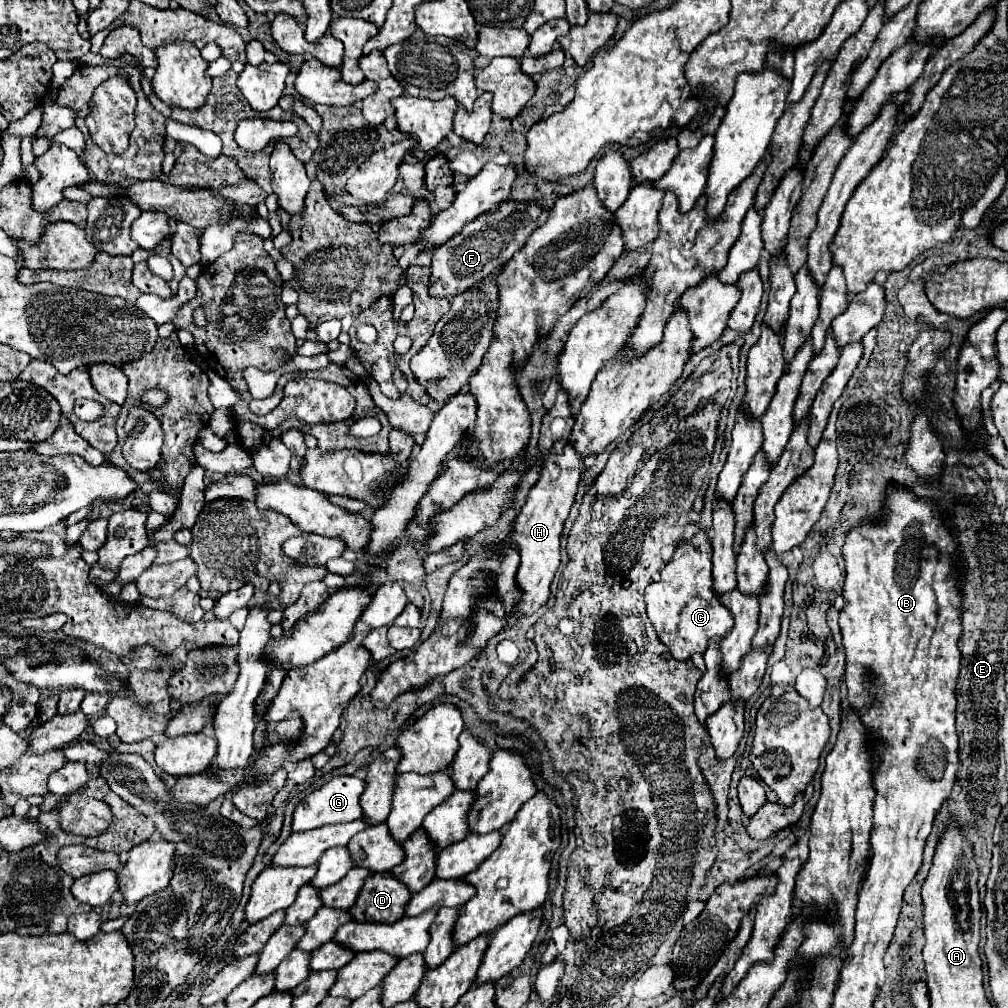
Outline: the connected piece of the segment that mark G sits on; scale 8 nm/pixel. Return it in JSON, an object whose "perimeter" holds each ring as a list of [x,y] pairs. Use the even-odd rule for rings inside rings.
{"perimeter":[[[342,775],[334,777],[328,781],[324,787],[318,791],[306,795],[294,809],[294,821],[292,821],[292,831],[302,833],[302,831],[312,831],[324,825],[332,823],[350,823],[360,819],[360,791],[364,791],[364,781],[360,781],[354,775]]]}

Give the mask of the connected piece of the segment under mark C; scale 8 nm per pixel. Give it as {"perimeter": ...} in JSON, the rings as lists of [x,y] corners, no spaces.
{"perimeter":[[[704,531],[696,533],[692,541],[680,543],[672,561],[662,569],[662,579],[646,587],[646,609],[648,617],[658,633],[658,639],[670,649],[672,657],[678,661],[690,659],[694,653],[704,653],[712,639],[722,639],[732,631],[732,615],[730,611],[718,601],[716,593],[712,591],[712,545]]]}

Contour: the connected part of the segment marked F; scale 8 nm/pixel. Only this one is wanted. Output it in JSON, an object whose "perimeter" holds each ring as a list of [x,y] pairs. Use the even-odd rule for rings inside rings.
{"perimeter":[[[504,201],[496,213],[484,213],[476,221],[468,223],[456,239],[440,245],[432,253],[432,275],[430,275],[430,293],[432,297],[454,297],[464,293],[466,289],[480,283],[486,275],[500,269],[532,235],[532,231],[540,225],[540,217],[544,209],[540,203],[514,203]]]}

